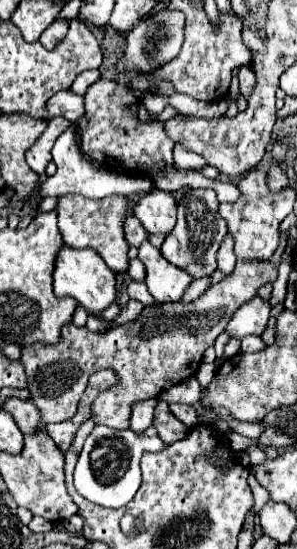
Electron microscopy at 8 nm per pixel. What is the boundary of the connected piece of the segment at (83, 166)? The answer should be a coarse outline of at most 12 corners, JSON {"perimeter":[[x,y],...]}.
{"perimeter":[[78,127],[56,139],[38,197],[144,195],[154,181],[82,155]]}

